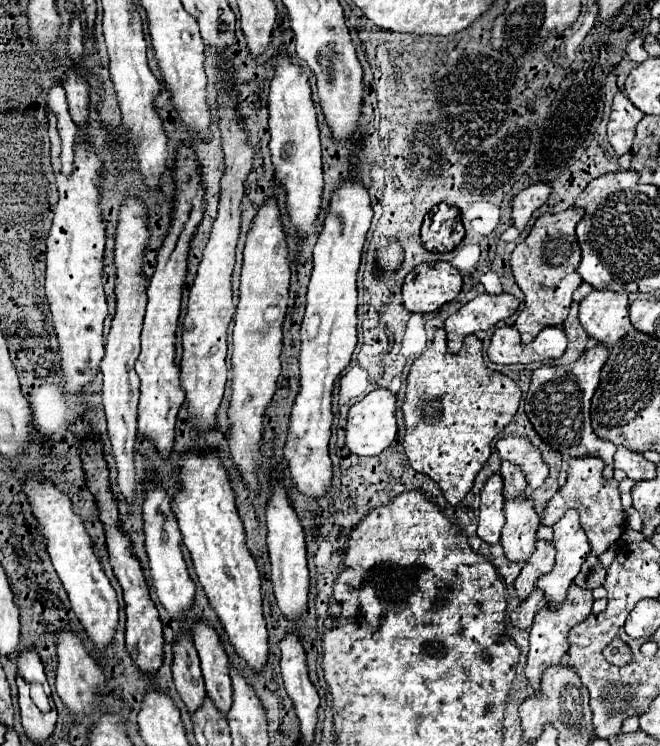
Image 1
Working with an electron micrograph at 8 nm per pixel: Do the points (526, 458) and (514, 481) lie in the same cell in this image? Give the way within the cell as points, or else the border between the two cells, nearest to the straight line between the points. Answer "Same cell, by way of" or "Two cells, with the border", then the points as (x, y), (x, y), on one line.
Two cells, with the border (502, 461), (508, 460), (509, 462), (513, 462), (513, 464), (520, 466), (519, 470), (524, 472), (525, 478), (527, 479), (529, 490)

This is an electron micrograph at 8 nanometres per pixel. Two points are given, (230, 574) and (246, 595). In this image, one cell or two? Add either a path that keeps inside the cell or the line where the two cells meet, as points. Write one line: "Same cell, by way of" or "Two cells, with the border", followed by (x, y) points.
Same cell, by way of (239, 576)

